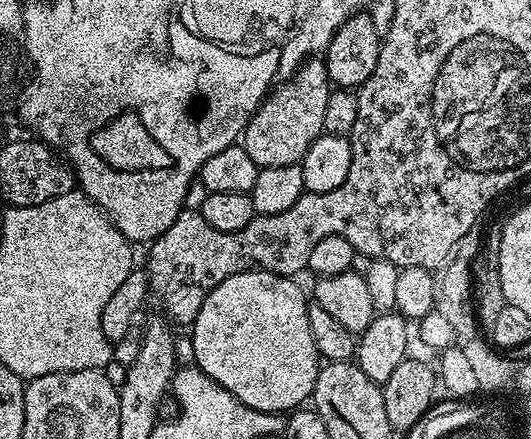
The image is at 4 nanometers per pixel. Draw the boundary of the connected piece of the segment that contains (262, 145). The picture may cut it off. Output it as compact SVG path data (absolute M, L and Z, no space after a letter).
M316 55L309 56L296 66L289 77L292 77L289 81L281 80L259 102L260 106L255 106L252 118L242 129L246 155L250 155L250 159L254 159L261 169L300 165L308 148L324 133L330 82L323 60Z

